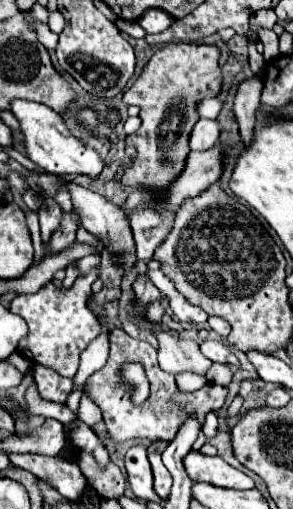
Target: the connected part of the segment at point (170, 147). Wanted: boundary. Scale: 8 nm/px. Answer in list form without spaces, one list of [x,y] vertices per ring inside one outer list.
[[[168,43],[158,49],[136,83],[124,93],[128,105],[140,107],[142,125],[136,133],[126,135],[126,145],[136,147],[132,165],[122,173],[122,185],[166,189],[186,165],[190,153],[190,129],[198,121],[196,105],[206,97],[216,97],[222,91],[222,71],[218,65],[220,49],[202,43]]]

